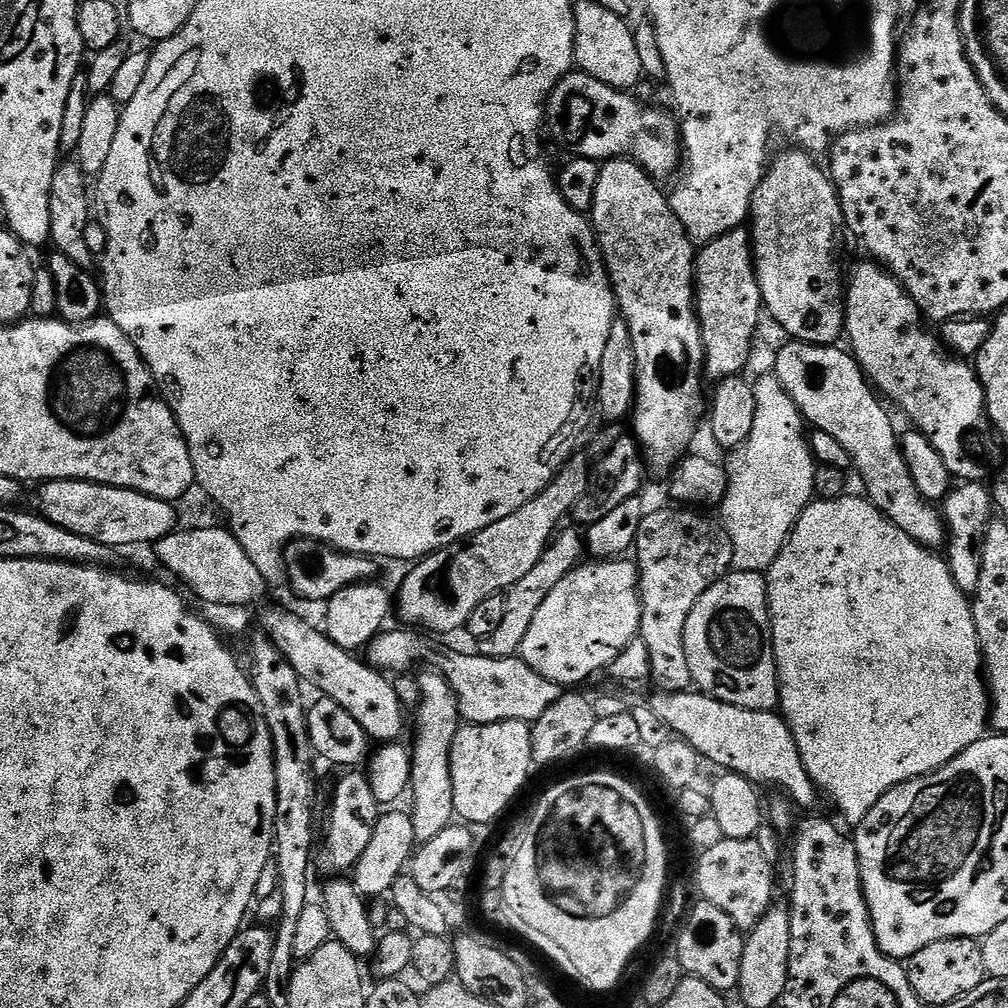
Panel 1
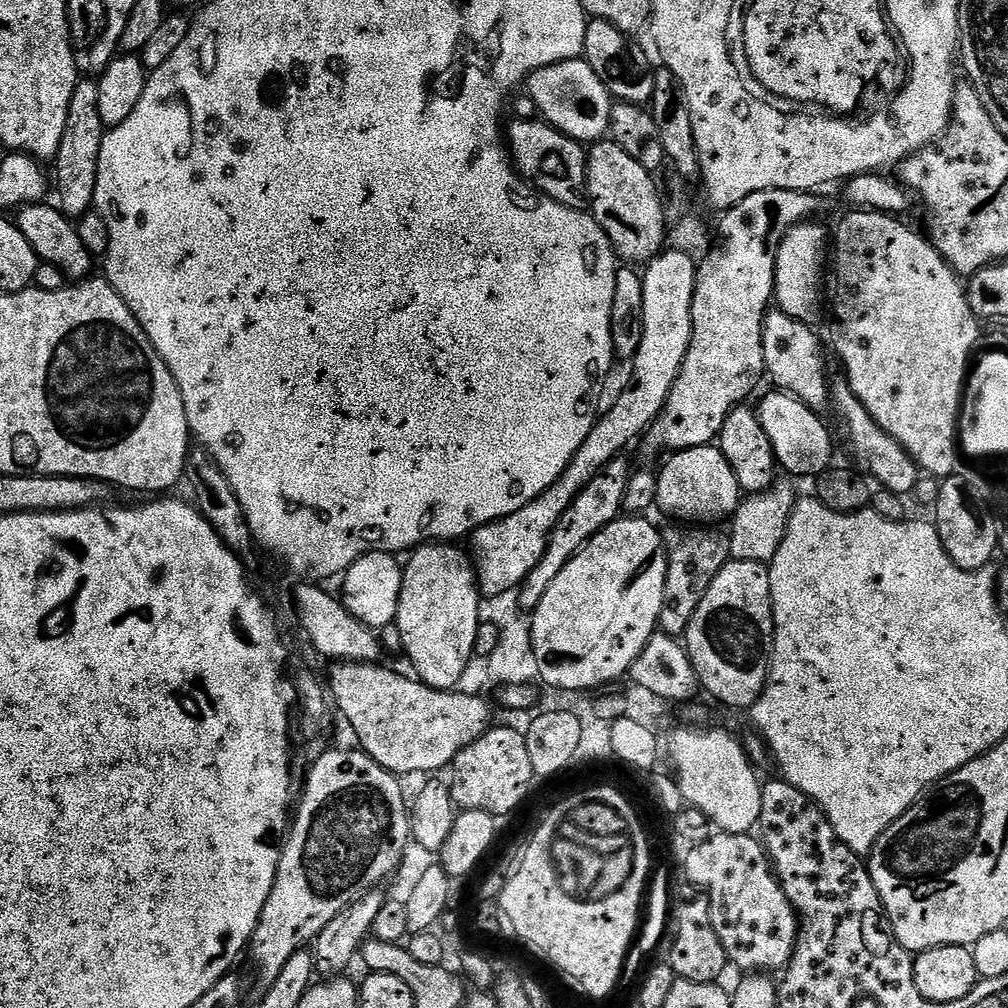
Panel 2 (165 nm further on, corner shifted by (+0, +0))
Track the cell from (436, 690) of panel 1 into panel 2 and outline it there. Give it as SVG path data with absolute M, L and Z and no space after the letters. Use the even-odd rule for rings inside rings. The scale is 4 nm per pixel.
M425 542L419 548L411 549L406 559L402 564L402 596L398 598L394 621L401 635L402 652L404 656L408 655L408 660L412 663L411 671L415 679L426 686L447 692L455 689L467 663L476 656L476 639L481 625L479 608L482 601L480 585L476 582L476 569L465 553L463 556L456 546L448 542Z

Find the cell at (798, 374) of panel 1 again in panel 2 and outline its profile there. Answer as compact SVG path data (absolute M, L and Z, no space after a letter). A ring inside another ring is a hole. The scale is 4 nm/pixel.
M779 310L769 311L764 317L764 333L762 334L762 354L764 355L764 370L767 379L773 380L775 387L784 393L791 393L806 406L817 413L823 413L824 407L830 404L830 375L828 364L824 361L824 348L820 340L811 332L809 325L802 320L790 318Z

